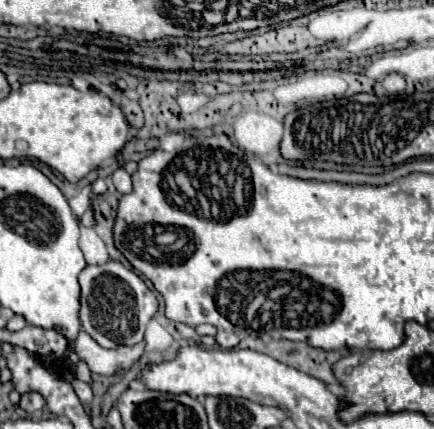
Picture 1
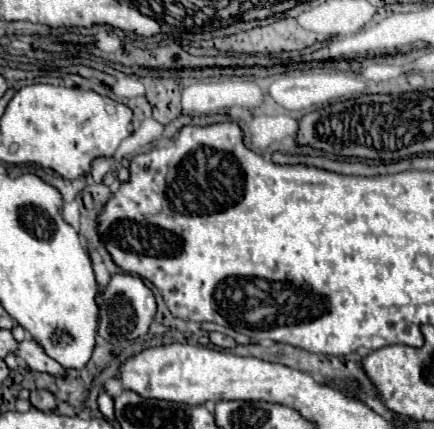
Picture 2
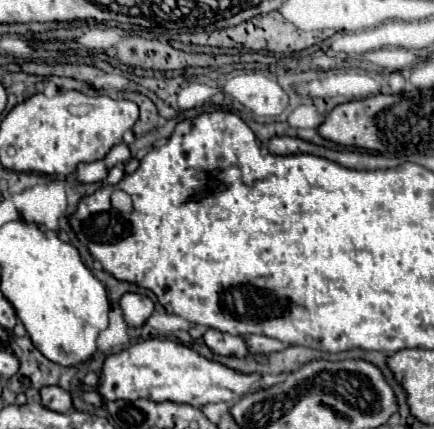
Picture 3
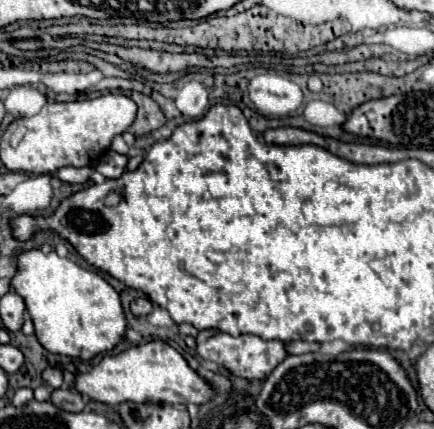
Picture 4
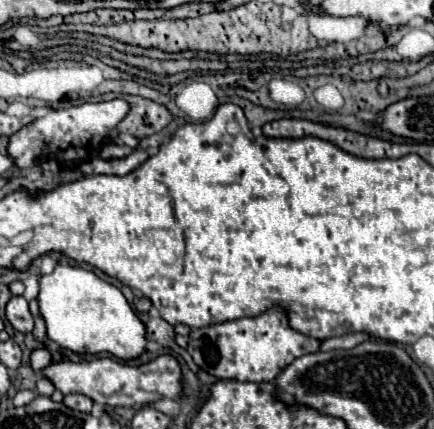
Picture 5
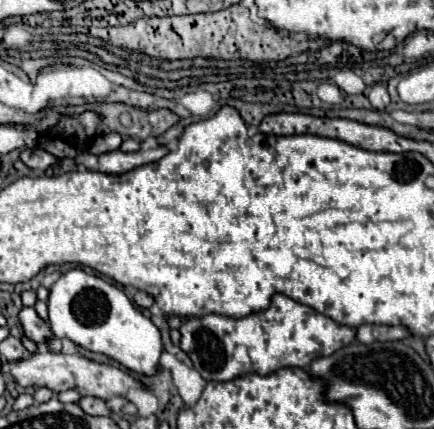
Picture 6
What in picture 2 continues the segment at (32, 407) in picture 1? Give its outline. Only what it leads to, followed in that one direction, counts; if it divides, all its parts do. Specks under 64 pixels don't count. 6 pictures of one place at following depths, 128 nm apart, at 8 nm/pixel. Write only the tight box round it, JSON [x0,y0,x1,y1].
[30,390,56,412]

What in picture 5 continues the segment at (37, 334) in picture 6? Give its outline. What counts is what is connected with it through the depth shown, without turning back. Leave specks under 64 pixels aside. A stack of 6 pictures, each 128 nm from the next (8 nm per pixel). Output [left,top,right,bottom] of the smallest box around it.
[6,296,34,334]

